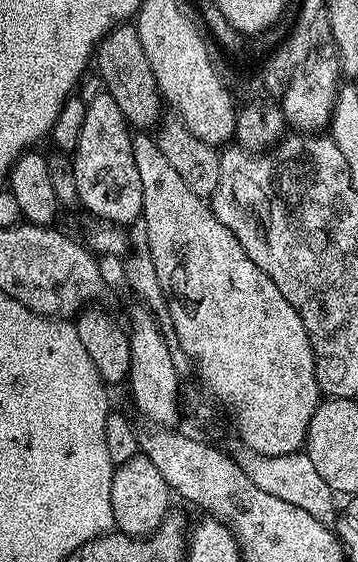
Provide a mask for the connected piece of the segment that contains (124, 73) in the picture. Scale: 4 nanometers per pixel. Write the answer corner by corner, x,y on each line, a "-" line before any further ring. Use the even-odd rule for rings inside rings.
118,23
101,39
95,49
94,66
98,68
106,93
116,101
131,127
140,132
153,129
161,119
162,97
133,23

